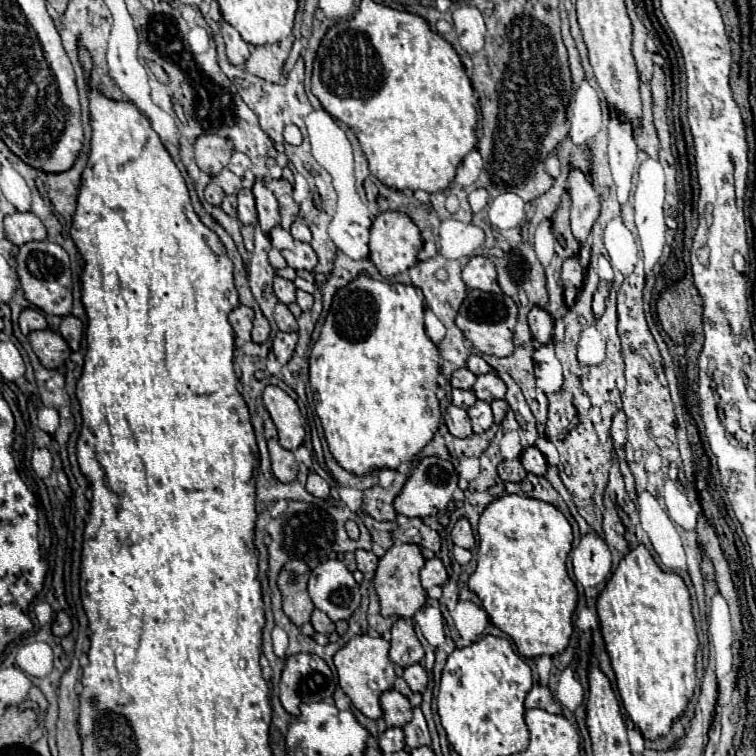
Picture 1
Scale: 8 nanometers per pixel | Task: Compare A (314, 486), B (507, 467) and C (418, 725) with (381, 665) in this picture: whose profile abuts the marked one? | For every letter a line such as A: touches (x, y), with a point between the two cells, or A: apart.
A: apart
B: apart
C: apart

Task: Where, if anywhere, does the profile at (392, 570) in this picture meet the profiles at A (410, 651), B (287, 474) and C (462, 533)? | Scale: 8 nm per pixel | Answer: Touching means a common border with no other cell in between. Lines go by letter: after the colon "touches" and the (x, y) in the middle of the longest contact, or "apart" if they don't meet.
A: touches (403, 618)
B: apart
C: apart

